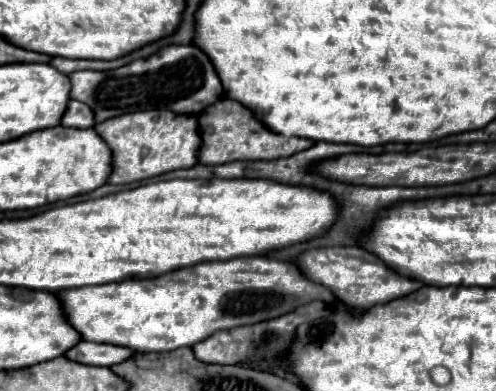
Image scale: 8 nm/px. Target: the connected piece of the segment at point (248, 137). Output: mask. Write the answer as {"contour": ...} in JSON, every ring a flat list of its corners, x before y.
{"contour":[[218,100,198,116,198,132,202,138,202,146,198,150,200,164,226,164,234,160,276,160,292,156,300,150,310,148,314,142,306,138,286,138,270,132,262,122,254,118,254,114,234,100]]}

